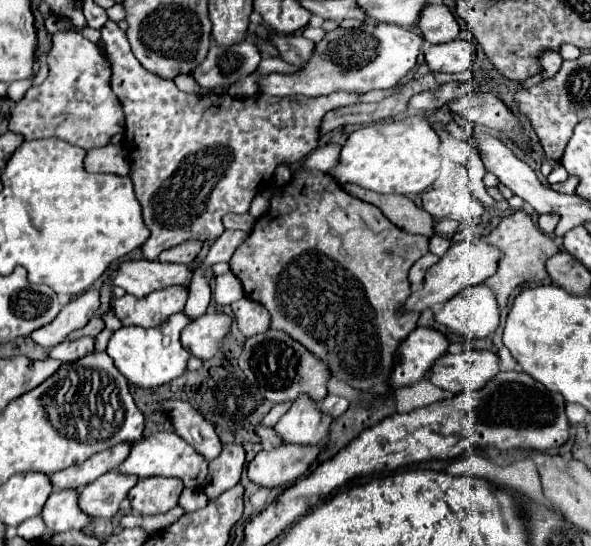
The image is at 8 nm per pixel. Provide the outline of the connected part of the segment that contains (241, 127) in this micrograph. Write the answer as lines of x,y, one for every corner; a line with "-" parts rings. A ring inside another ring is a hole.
108,21
102,29
102,41
106,55
112,63
112,91
122,103
126,117
124,145
128,151
130,179
134,193
142,205
144,225
150,237
142,245
144,259
158,259
158,255
184,241
214,241
224,233
222,217
228,213
246,213
256,191
260,193
272,179
274,169
280,163
296,165
308,153
318,147
320,121
336,107
352,105
360,99
354,93
332,93
326,97
268,97
254,95
246,99
234,99
230,95
188,95
182,93
174,81
162,79
156,73
146,71
136,57
132,57
124,31

